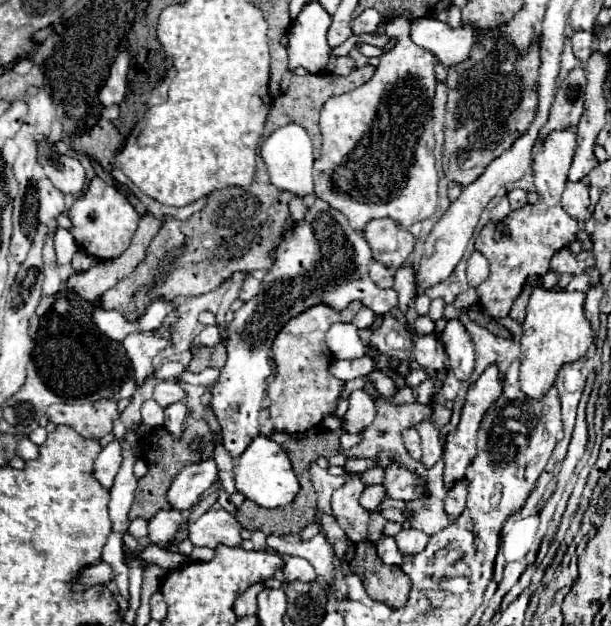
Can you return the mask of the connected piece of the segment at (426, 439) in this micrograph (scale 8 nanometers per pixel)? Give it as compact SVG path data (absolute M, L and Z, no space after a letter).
M433 418L417 424L417 430L421 434L421 448L423 448L421 464L425 468L431 468L431 466L437 464L437 460L443 454L443 446L439 442L439 430L433 426Z

